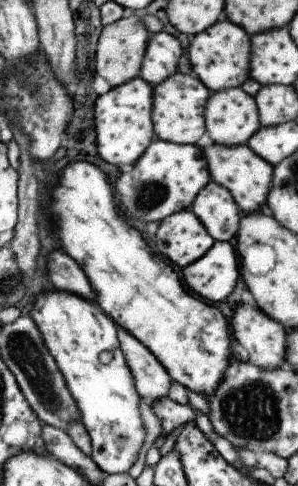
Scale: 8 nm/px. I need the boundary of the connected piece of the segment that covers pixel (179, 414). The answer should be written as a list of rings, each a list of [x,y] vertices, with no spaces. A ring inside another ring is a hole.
[[[169,396],[149,402],[153,415],[159,419],[160,433],[167,436],[172,429],[177,429],[188,421],[194,421],[195,412],[187,404],[173,401]]]

